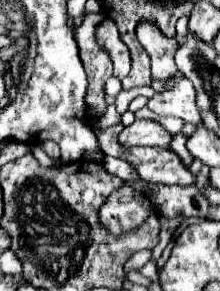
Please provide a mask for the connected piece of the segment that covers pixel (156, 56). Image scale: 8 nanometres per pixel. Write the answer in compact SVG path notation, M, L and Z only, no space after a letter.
M141 22L137 26L137 38L151 58L153 80L163 80L177 74L177 66L173 60L177 44L173 38L167 38L153 22Z

